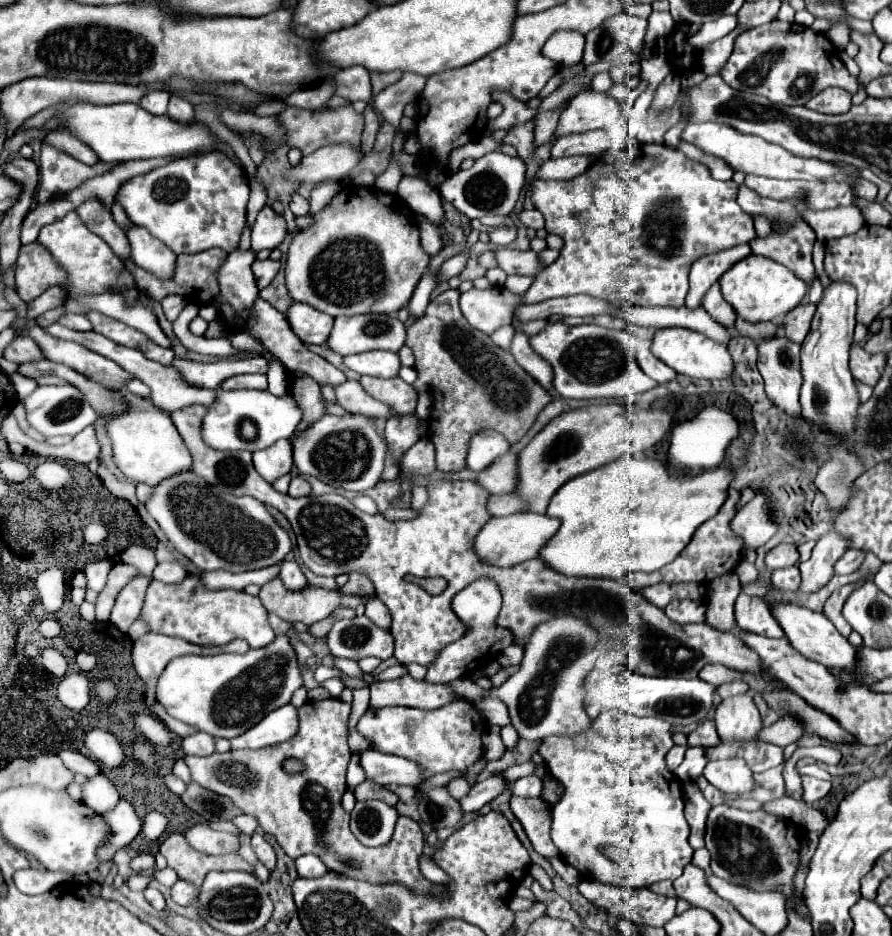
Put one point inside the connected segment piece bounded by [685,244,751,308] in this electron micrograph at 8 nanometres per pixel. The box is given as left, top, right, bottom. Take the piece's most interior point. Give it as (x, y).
(707, 270)

